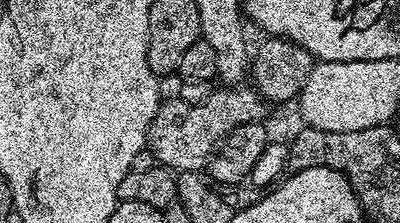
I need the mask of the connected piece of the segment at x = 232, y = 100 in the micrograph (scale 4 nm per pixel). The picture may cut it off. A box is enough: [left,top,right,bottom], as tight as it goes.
[146,86,267,173]

